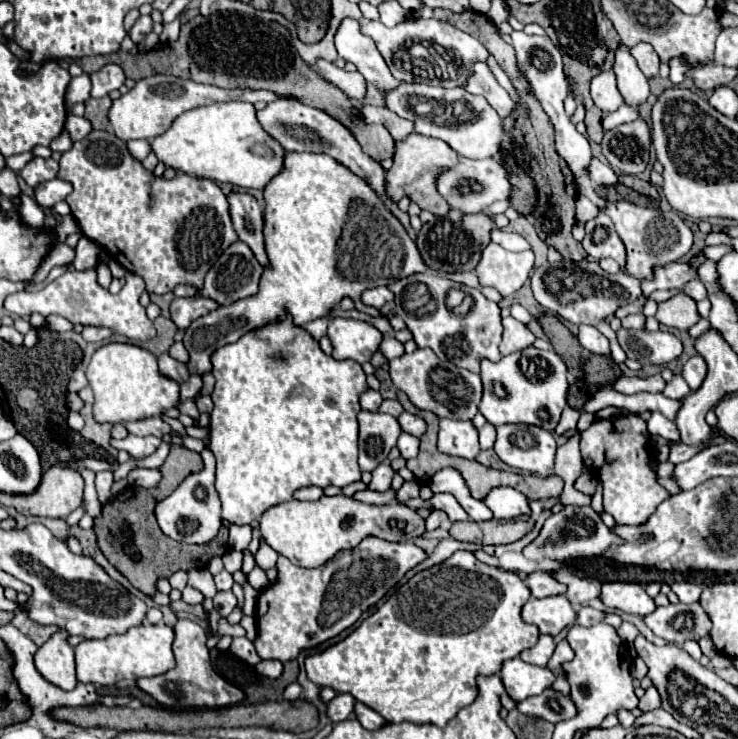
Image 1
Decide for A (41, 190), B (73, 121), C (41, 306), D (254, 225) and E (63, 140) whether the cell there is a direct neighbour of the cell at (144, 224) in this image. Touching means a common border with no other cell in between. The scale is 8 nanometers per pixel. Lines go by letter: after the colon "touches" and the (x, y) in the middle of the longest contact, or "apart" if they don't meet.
A: touches (66, 182)
B: touches (82, 138)
C: touches (141, 278)
D: touches (230, 217)
E: touches (66, 150)

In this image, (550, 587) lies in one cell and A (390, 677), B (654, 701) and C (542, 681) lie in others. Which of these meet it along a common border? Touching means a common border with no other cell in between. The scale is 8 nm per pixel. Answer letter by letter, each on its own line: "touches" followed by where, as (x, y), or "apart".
A: touches (527, 587)
B: apart
C: apart

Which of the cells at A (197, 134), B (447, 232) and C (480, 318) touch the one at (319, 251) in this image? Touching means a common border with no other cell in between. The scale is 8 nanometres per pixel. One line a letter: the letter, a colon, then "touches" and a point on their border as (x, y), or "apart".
A: touches (276, 173)
B: touches (420, 254)
C: touches (408, 276)

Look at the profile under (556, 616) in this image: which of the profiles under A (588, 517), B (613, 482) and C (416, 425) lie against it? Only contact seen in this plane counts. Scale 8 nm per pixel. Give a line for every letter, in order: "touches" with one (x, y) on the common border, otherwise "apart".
A: apart
B: apart
C: apart

